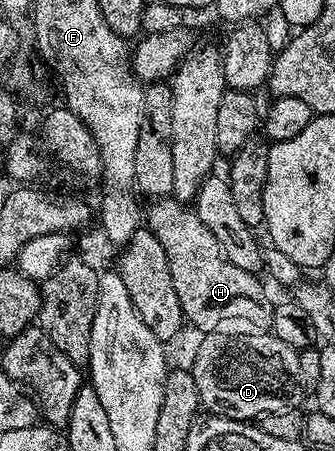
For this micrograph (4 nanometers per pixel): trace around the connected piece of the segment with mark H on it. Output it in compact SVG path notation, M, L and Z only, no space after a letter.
M173 196L160 197L153 202L150 210L145 210L144 225L160 239L160 247L164 247L164 255L168 259L168 271L172 271L172 287L176 287L176 295L180 299L182 316L199 329L199 334L219 333L220 335L256 335L269 333L272 330L272 315L275 302L270 301L266 289L257 280L255 274L244 271L244 267L236 267L224 255L220 243L216 243L216 235L200 223L197 213L189 204L174 200Z

